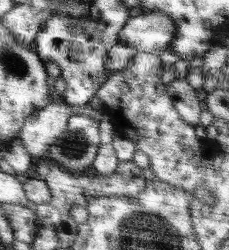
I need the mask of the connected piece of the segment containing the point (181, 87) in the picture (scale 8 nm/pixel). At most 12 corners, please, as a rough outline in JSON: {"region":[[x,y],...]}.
{"region":[[186,79],[167,85],[176,111],[185,122],[201,124],[201,102]]}

